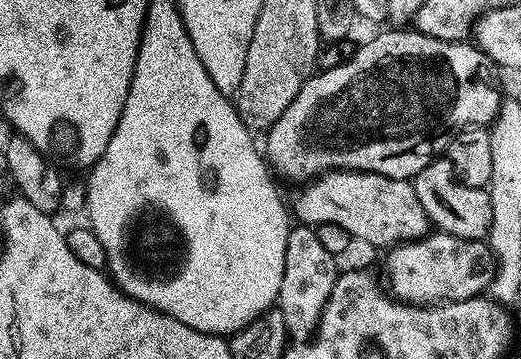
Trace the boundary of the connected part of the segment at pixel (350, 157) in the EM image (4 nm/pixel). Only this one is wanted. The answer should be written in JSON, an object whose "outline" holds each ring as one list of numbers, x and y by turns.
{"outline":[[390,27,384,33,371,37,367,42,360,44,356,53,343,65,333,67,331,70,322,70,307,78,307,82,297,91,297,99,285,107,285,115,273,123,271,129,266,130,267,149,265,145,265,160,272,170,280,178,287,181,299,181,306,183,323,173,329,173,332,169,352,169,358,173,376,173,393,179,406,181,413,179,436,156,435,137,442,135,446,129,450,131,462,131,468,127,487,127,494,122,499,113,501,96,499,89,491,82,491,69,488,57,480,51,474,43,460,43,457,41,442,41,436,37,430,37,428,33,420,33,414,27]]}

